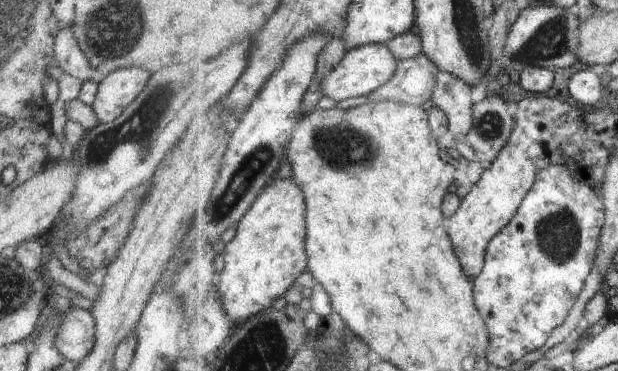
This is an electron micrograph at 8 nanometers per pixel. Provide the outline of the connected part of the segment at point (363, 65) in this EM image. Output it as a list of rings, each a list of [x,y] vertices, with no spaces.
[[[384,43],[350,49],[344,61],[330,75],[321,80],[321,92],[337,102],[355,97],[369,97],[395,78],[399,64],[400,61],[394,52]]]

